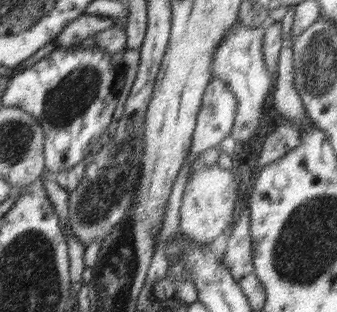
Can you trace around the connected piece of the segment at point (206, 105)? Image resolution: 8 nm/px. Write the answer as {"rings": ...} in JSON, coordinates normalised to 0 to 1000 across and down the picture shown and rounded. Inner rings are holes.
{"rings":[[[644,250],[626,253],[602,304],[573,423],[570,468],[552,503],[567,529],[591,490],[653,465],[653,452],[685,426],[700,349],[703,317],[674,285],[674,266]]]}

